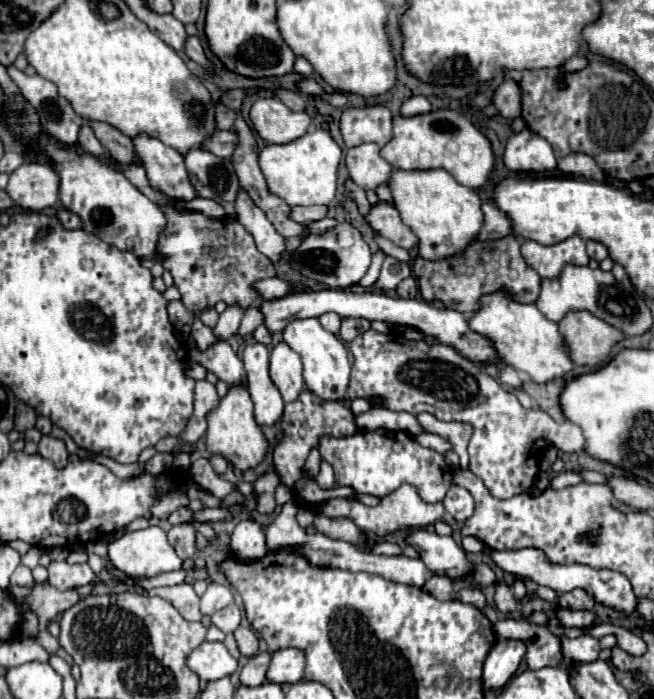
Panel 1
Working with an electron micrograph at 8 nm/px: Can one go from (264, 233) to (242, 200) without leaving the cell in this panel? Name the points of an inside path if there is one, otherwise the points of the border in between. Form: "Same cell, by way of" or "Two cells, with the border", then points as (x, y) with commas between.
Same cell, by way of (254, 224)

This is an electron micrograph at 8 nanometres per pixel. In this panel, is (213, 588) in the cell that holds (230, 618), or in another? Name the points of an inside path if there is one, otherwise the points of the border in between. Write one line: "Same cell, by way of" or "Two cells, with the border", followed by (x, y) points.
Two cells, with the border (209, 618), (212, 615), (214, 615), (216, 611), (220, 611), (220, 609), (224, 609), (224, 607), (231, 605), (233, 602), (236, 602)

